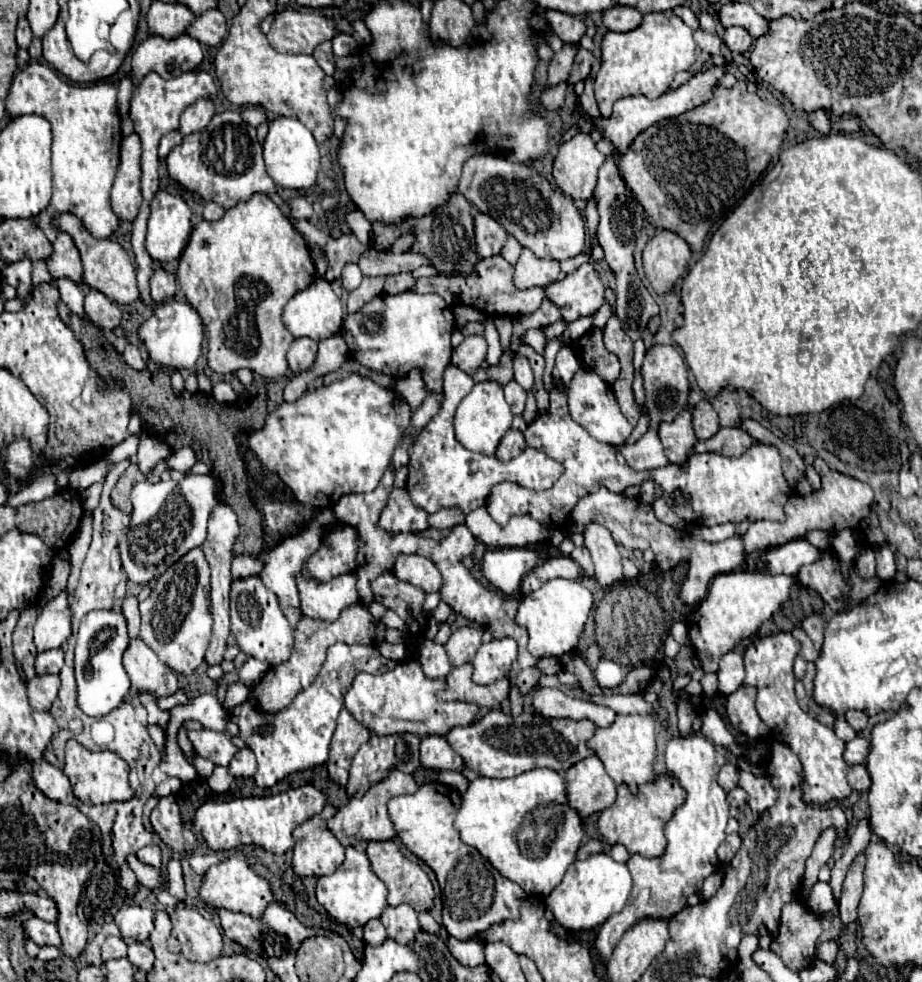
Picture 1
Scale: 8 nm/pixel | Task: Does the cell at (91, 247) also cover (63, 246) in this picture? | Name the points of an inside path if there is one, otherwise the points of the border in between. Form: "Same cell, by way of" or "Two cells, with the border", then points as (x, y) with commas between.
Two cells, with the border (60, 231), (67, 232), (73, 238), (75, 246), (79, 249), (84, 268), (82, 284)

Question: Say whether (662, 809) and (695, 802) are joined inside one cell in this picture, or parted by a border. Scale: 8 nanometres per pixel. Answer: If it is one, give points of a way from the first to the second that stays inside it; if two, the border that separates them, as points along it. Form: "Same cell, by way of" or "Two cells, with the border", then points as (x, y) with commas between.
Two cells, with the border (666, 849), (668, 842), (664, 833), (665, 826), (673, 818), (675, 810), (685, 803), (686, 798), (685, 790), (681, 788), (679, 781), (668, 775)

